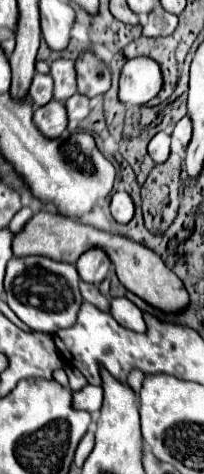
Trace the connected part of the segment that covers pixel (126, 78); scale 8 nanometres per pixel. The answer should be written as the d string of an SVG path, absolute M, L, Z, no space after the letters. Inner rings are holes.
M133 58L123 66L119 80L119 100L129 106L143 106L163 88L159 64L151 58Z

